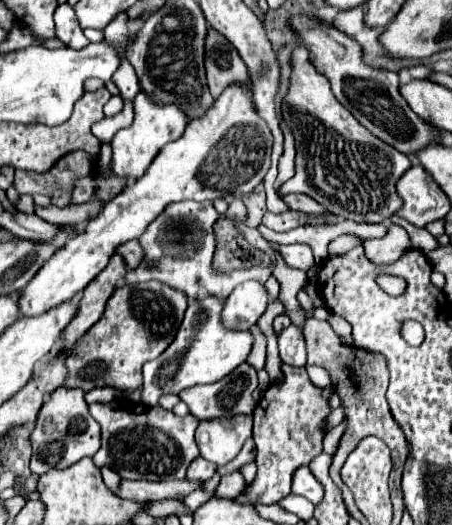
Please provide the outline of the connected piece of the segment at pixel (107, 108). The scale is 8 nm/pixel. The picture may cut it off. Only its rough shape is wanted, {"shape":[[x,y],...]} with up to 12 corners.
{"shape":[[120,95],[111,97],[104,105],[103,112],[106,117],[112,117],[124,107]]}

